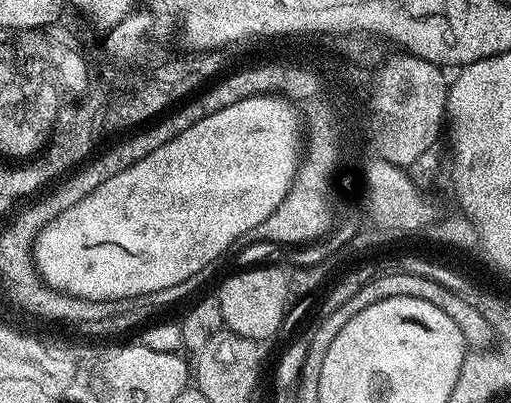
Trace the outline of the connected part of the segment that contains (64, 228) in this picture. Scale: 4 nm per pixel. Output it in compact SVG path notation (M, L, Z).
M263 96L240 100L240 104L228 104L228 108L220 108L212 116L204 116L204 120L197 121L192 128L185 129L180 136L176 136L168 144L161 145L156 152L149 153L144 160L139 160L110 180L96 187L91 195L62 214L56 216L47 226L39 230L32 242L32 263L37 277L51 290L71 298L81 298L85 302L115 302L121 298L134 298L148 293L160 292L172 285L180 285L182 281L212 267L214 261L231 245L237 243L238 238L244 236L249 229L258 224L264 224L272 212L284 200L290 191L294 174L300 161L300 134L296 127L296 110L289 101L277 96Z

